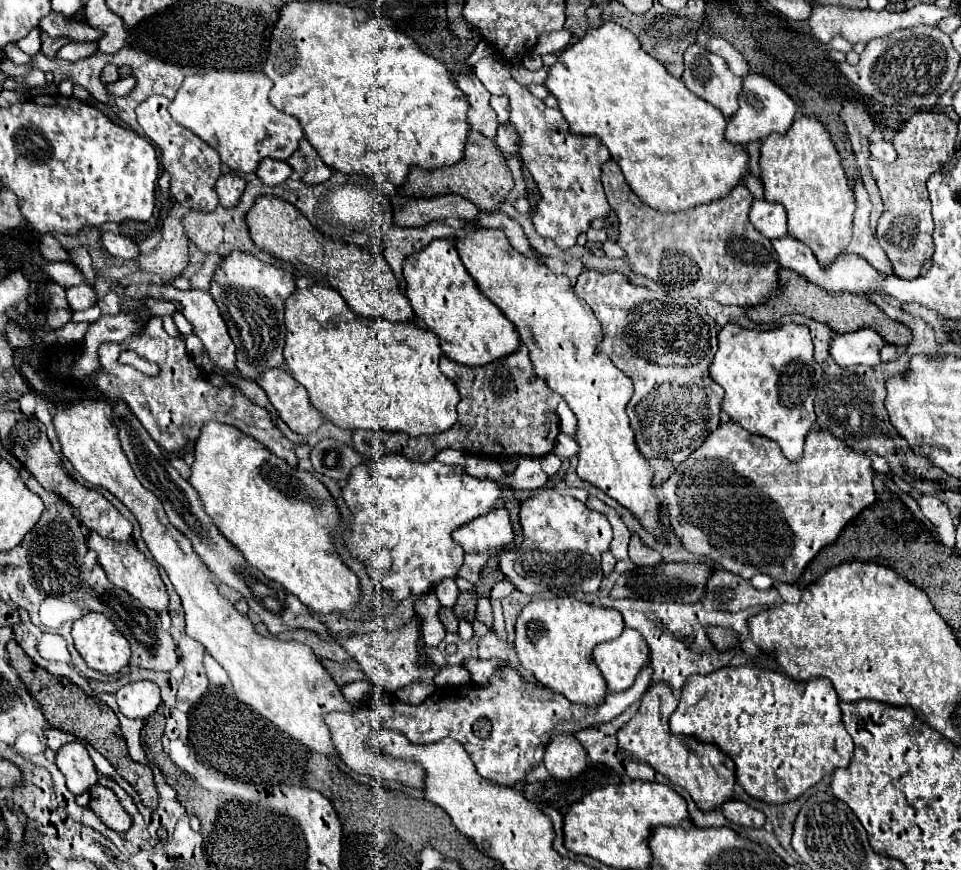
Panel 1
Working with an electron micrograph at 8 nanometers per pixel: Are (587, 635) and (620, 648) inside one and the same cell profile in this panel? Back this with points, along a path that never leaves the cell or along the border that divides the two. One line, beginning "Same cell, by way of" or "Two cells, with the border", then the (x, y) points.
Two cells, with the border (609, 693), (607, 682), (604, 680), (598, 665), (594, 662), (593, 651), (598, 644), (609, 642), (621, 636), (627, 627)

